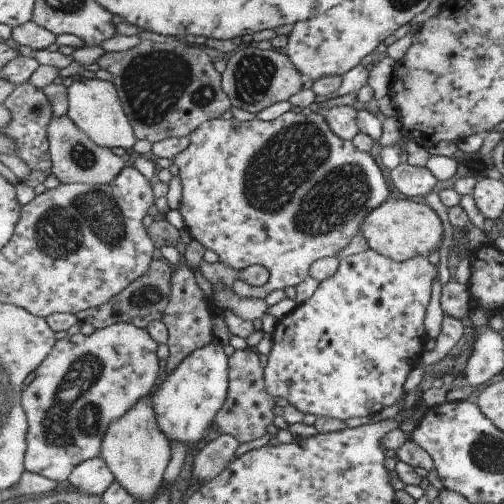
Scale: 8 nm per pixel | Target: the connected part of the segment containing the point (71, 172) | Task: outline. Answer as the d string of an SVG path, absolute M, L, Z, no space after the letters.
M67 114L54 116L48 128L50 153L52 158L52 173L62 183L109 184L126 167L123 157L117 156L109 147L97 144L89 135Z

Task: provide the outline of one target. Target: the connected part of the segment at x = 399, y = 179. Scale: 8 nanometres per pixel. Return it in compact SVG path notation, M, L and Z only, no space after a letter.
M399 163L389 172L393 186L407 198L423 196L437 184L437 179L423 165Z

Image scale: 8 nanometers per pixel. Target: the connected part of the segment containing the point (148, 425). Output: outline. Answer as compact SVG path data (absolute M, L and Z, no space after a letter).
M152 394L145 395L130 411L114 420L108 428L102 457L119 481L136 500L151 502L164 486L164 476L172 457L172 444L158 421Z

